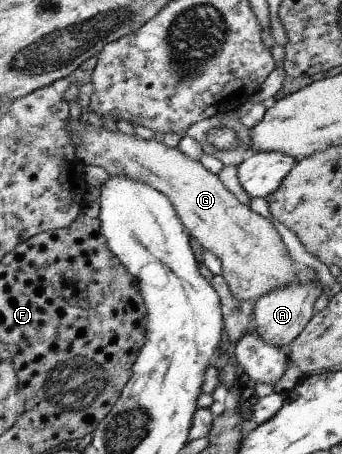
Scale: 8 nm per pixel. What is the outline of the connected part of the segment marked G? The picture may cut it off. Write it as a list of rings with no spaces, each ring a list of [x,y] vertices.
[[[83,116],[77,120],[68,119],[68,134],[79,162],[83,161],[84,165],[100,166],[112,176],[138,180],[166,196],[190,238],[194,238],[204,250],[208,250],[220,260],[221,276],[235,300],[254,302],[272,290],[288,288],[297,280],[296,274],[300,266],[290,259],[272,222],[252,211],[249,206],[238,202],[222,185],[218,176],[207,171],[200,162],[188,158],[177,148],[168,148],[162,142],[156,142],[155,139],[142,140],[137,135],[112,132],[104,127],[94,128]]]

